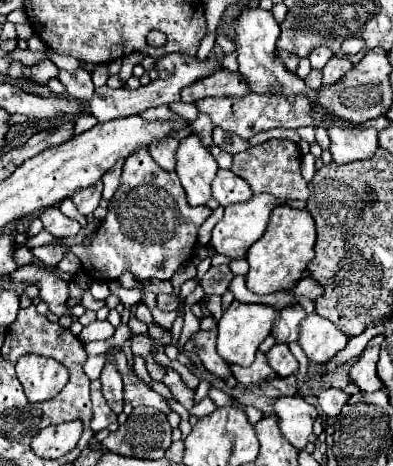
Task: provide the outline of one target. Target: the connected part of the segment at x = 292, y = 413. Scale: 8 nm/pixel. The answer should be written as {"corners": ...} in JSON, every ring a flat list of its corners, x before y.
{"corners":[[280,396,274,402,274,416,278,420,280,432,294,444,294,448,304,450,308,436,312,434,312,424,316,420,316,408,298,396]]}

